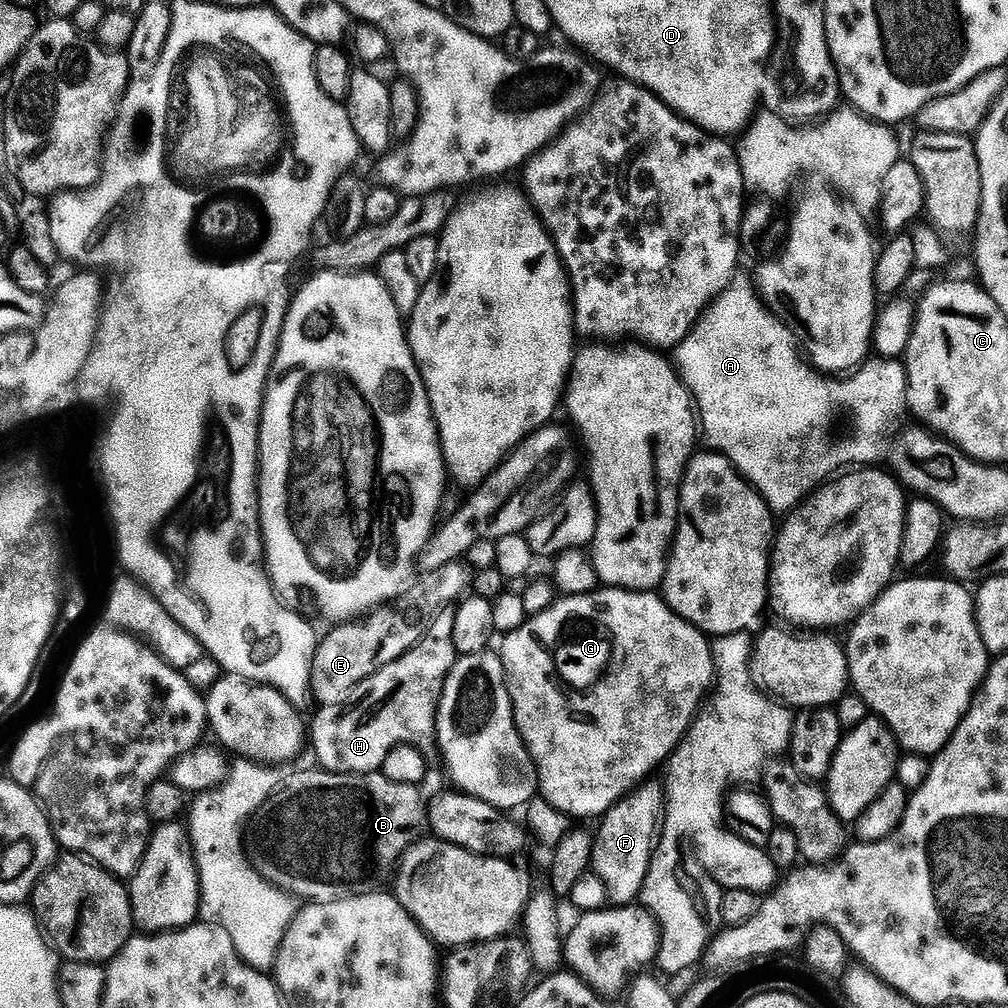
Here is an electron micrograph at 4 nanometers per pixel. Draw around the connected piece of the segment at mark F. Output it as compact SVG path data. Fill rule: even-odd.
M640 786L628 793L623 800L620 800L608 812L604 813L599 821L600 829L594 832L592 842L592 863L591 871L602 882L605 894L609 901L616 906L628 906L639 897L644 889L648 867L652 861L654 845L658 839L658 817L661 815L664 807L663 789L648 788L649 786Z

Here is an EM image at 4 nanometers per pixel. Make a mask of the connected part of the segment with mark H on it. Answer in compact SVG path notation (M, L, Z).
M445 606L439 609L422 639L410 651L402 654L402 658L390 662L390 666L382 666L382 670L375 672L371 680L363 680L348 697L346 707L344 704L335 704L317 711L318 714L313 718L312 724L310 720L310 748L316 751L316 756L320 759L319 767L323 771L349 774L381 771L386 762L386 754L390 754L390 750L394 750L400 744L414 746L429 762L435 761L434 758L437 759L436 712L440 708L440 699L448 676L458 659L452 641L455 617L455 607Z

